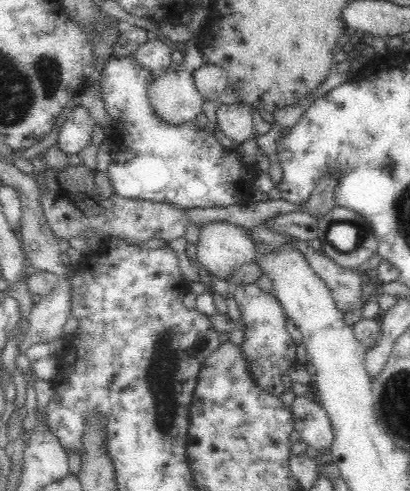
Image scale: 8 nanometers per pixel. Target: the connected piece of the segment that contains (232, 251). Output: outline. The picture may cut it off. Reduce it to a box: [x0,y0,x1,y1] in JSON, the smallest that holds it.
[198,221,256,282]

